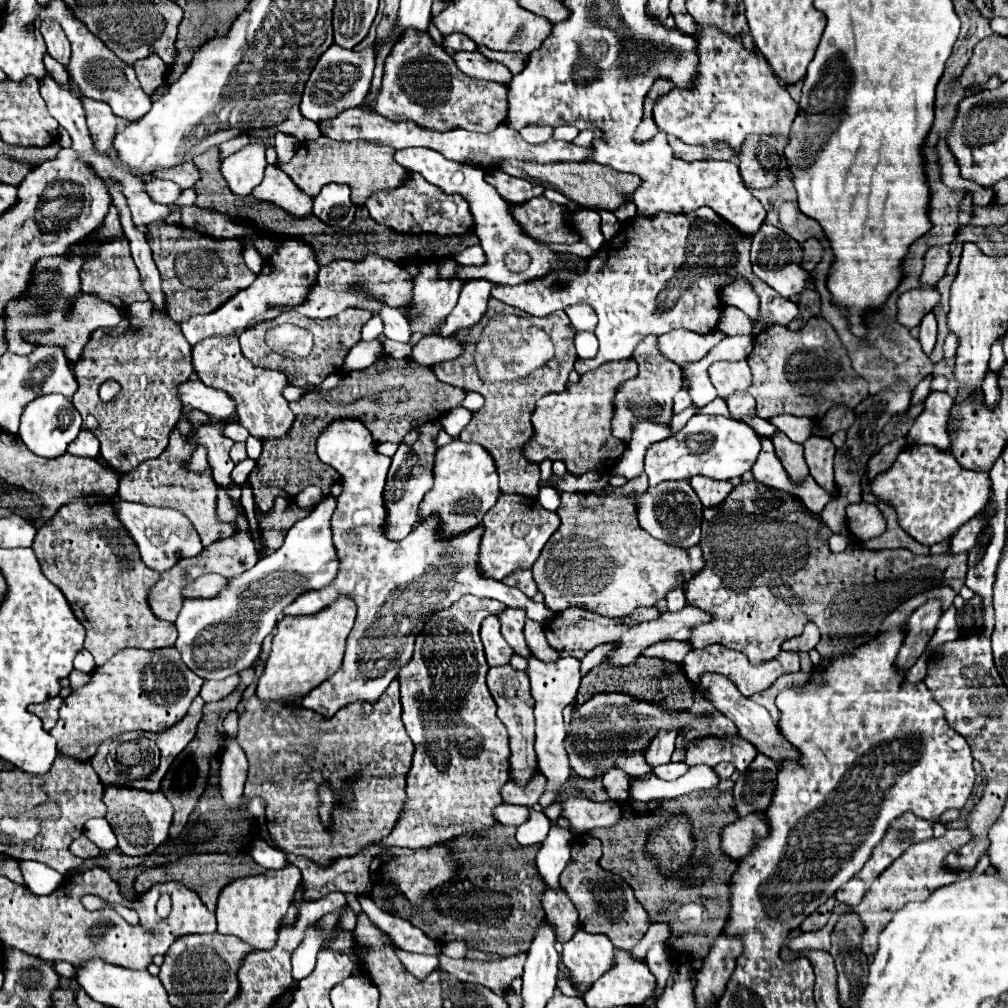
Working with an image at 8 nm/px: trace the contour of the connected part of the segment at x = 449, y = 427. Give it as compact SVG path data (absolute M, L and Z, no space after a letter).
M456 408L456 410L450 410L448 414L442 416L442 428L452 434L452 436L458 436L462 432L462 428L470 422L470 416L472 412L466 410L466 408Z

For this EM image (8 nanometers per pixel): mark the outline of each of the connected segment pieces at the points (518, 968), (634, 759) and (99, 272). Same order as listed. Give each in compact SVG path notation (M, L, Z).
M526 952L508 956L500 962L480 962L480 960L452 960L444 954L438 954L440 972L454 976L460 982L484 984L496 994L502 996L502 990L512 984L516 976L522 974L522 966L526 960Z
M636 752L636 754L630 756L630 758L620 756L620 758L616 760L616 768L622 768L622 770L624 770L626 774L630 774L630 776L642 776L642 774L650 772L650 768L648 768L642 752Z
M114 238L110 240L108 244L104 244L100 248L100 252L96 256L92 256L82 272L80 272L80 278L82 278L82 292L86 294L94 294L98 298L102 298L104 302L116 302L120 300L122 306L118 308L128 308L132 302L138 302L138 300L148 300L146 292L142 290L142 282L140 282L140 274L138 274L138 268L130 256L130 244L126 244L126 238Z

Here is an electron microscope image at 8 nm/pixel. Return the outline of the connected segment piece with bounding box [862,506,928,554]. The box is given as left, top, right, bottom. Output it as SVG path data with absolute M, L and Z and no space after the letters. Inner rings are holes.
M884 506L884 520L886 520L886 532L878 538L862 542L862 548L866 550L884 550L884 548L908 548L914 554L928 554L928 546L916 542L912 536L908 536L896 522L896 514L890 506Z

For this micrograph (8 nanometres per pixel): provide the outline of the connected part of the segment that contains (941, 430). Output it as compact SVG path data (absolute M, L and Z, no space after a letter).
M930 392L930 396L924 402L922 414L914 420L908 442L914 444L932 444L940 450L950 448L950 436L948 436L948 418L950 408L954 400L946 392Z

